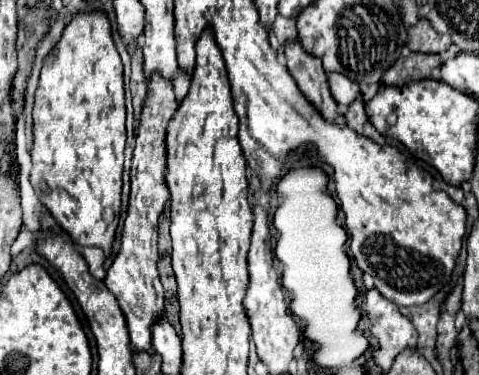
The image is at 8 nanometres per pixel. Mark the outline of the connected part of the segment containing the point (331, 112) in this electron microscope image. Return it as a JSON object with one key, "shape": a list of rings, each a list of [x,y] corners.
{"shape":[[[288,42],[284,46],[284,54],[288,72],[296,80],[300,92],[320,112],[320,116],[336,126],[346,126],[346,116],[340,112],[338,102],[334,102],[332,92],[328,90],[328,76],[322,70],[320,58],[302,50],[300,42]]]}

